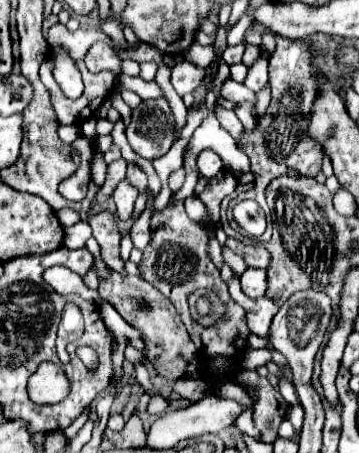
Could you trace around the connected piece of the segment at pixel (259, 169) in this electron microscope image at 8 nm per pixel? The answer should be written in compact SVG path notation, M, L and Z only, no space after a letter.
M275 35L277 47L269 57L269 85L271 103L265 115L257 117L253 131L243 131L239 149L251 159L251 171L255 177L275 179L285 175L287 169L295 169L303 177L315 177L321 169L321 145L307 133L307 117L313 111L313 103L319 95L319 79L313 73L311 45L303 39L291 41Z

